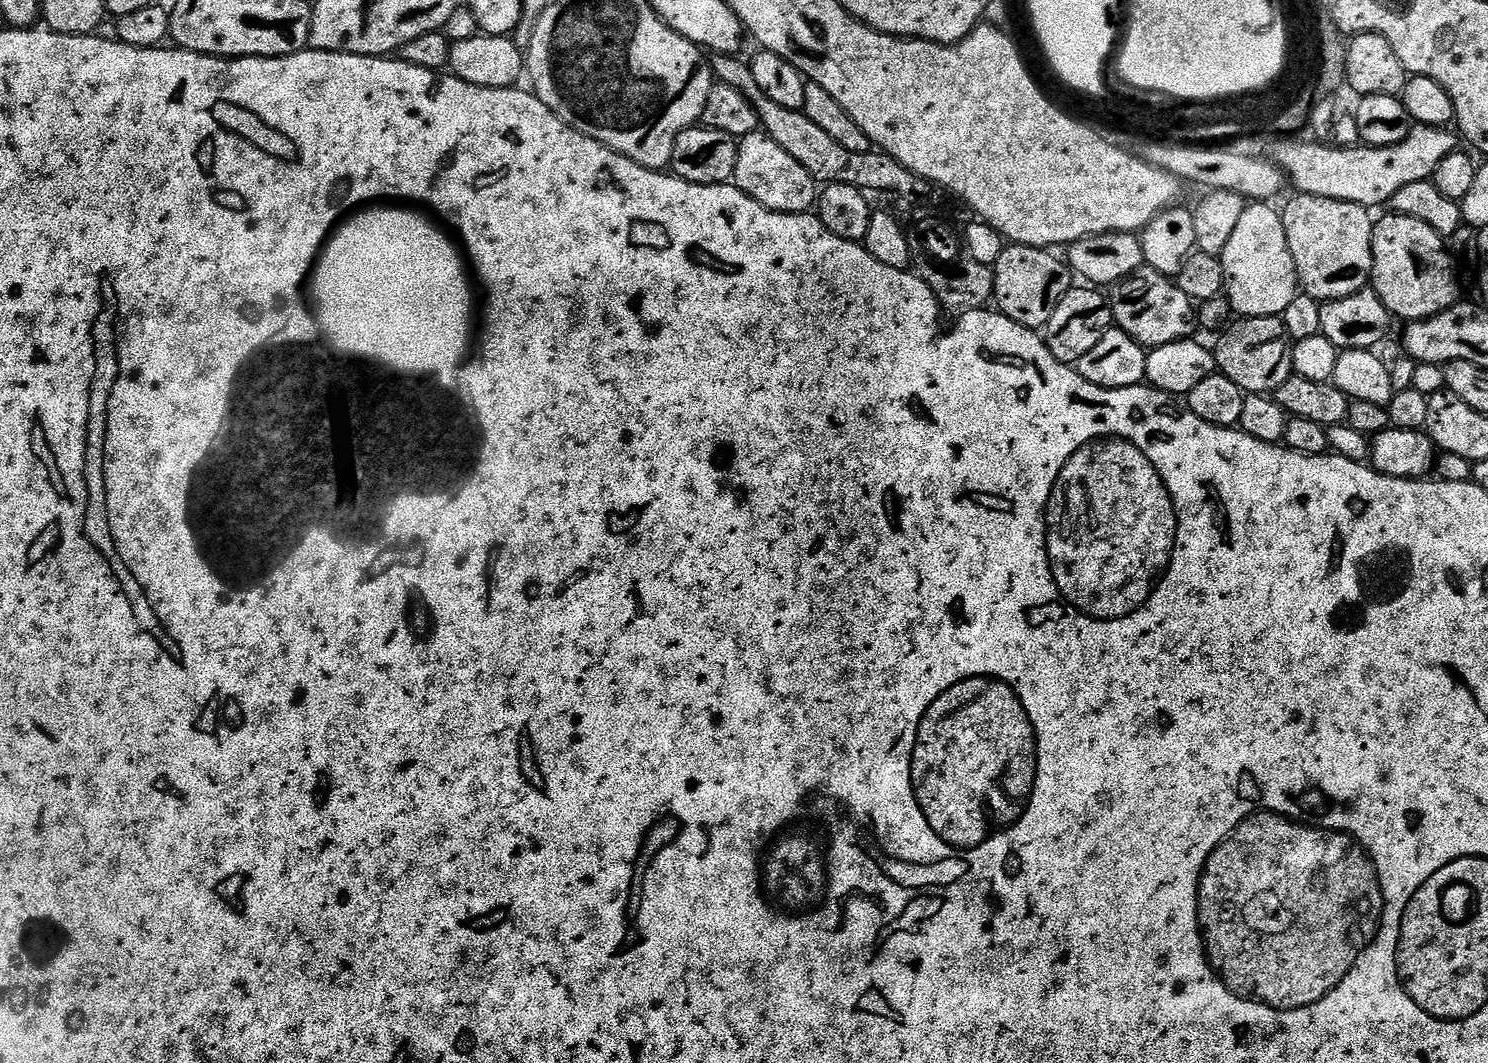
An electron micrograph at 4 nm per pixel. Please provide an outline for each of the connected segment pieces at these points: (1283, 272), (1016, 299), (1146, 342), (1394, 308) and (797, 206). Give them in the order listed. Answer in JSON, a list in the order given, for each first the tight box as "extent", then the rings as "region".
[{"extent":[1222,202,1298,317],"region":[[[1252,202],[1247,205],[1238,221],[1238,227],[1226,242],[1222,257],[1224,262],[1224,292],[1237,317],[1283,317],[1286,306],[1294,302],[1298,294],[1298,281],[1290,246],[1286,246],[1284,218],[1272,209],[1268,202]]]},{"extent":[994,243,1074,330],"region":[[[1009,243],[994,266],[994,304],[1006,318],[1033,330],[1047,329],[1058,302],[1074,286],[1074,273],[1051,251]]]},{"extent":[1110,267,1198,349],"region":[[[1145,267],[1133,276],[1126,277],[1110,292],[1112,318],[1115,327],[1121,328],[1145,349],[1166,346],[1175,340],[1186,340],[1198,328],[1197,305],[1176,285],[1175,279],[1163,276]]]},{"extent":[1370,214,1461,321],"region":[[[1387,214],[1372,226],[1372,279],[1370,287],[1382,298],[1388,313],[1397,321],[1425,320],[1434,314],[1442,314],[1461,299],[1460,276],[1456,273],[1456,260],[1448,253],[1445,237],[1439,236],[1426,222],[1409,216]]]},{"extent":[732,130,818,214],"region":[[[763,130],[739,137],[738,166],[734,170],[732,180],[737,188],[741,188],[747,196],[754,198],[754,202],[766,206],[772,212],[804,214],[818,199],[816,179]]]}]

